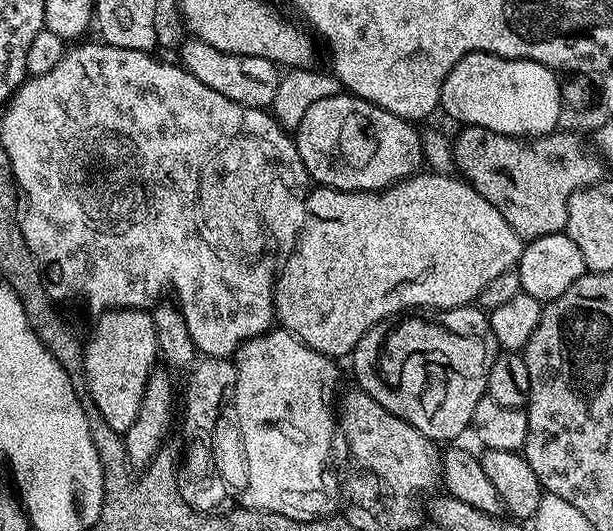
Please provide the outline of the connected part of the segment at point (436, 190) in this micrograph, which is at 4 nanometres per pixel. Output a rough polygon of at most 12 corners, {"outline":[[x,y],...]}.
{"outline":[[448,172],[317,187],[280,328],[348,358],[381,321],[459,309],[523,238]]}

